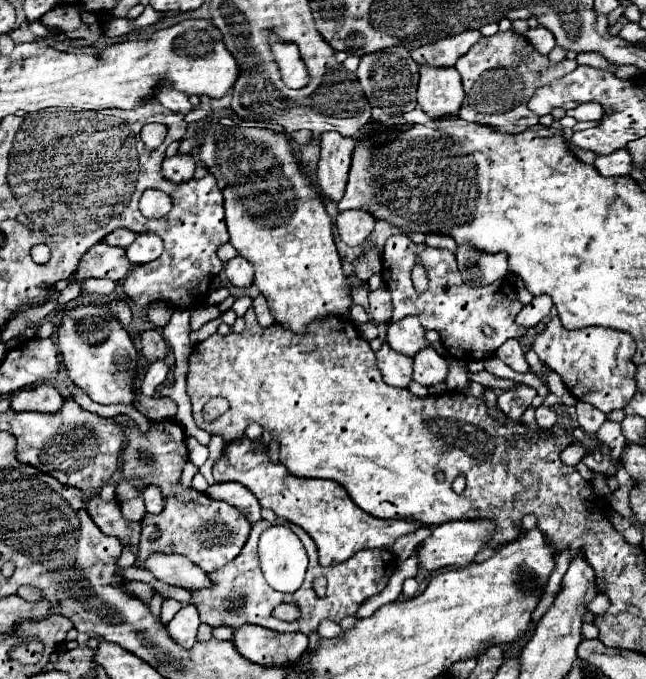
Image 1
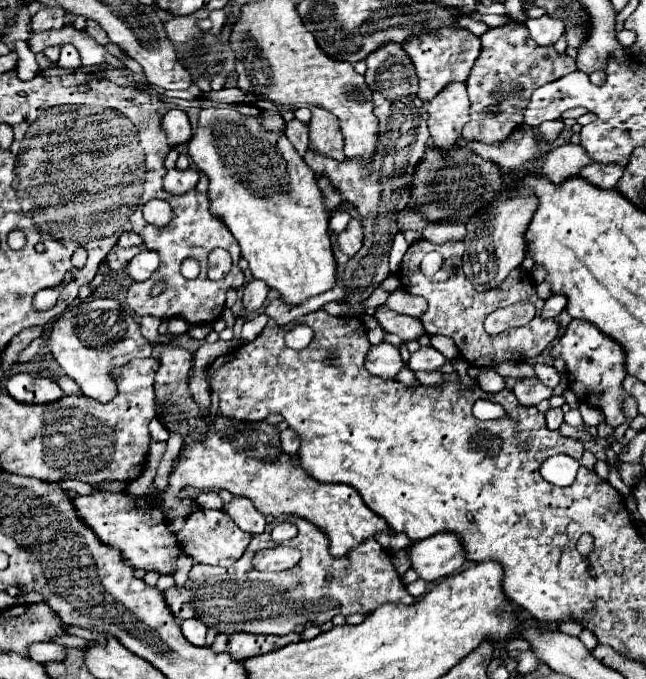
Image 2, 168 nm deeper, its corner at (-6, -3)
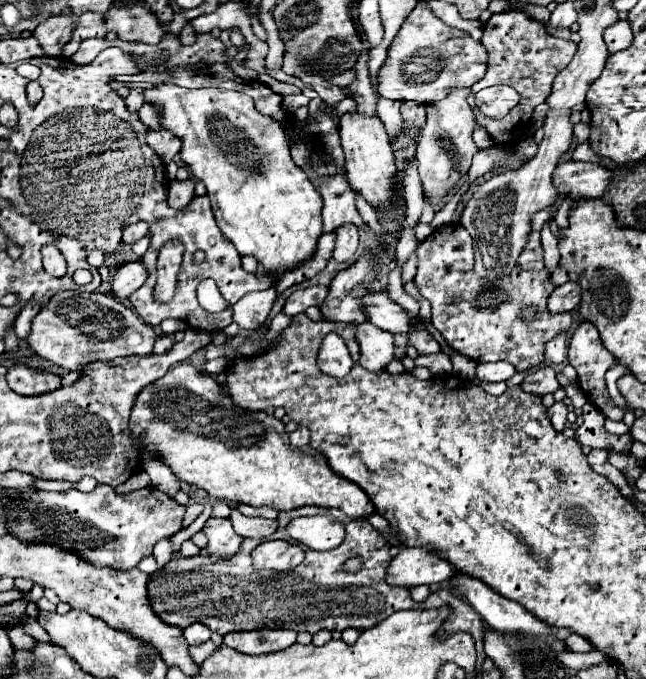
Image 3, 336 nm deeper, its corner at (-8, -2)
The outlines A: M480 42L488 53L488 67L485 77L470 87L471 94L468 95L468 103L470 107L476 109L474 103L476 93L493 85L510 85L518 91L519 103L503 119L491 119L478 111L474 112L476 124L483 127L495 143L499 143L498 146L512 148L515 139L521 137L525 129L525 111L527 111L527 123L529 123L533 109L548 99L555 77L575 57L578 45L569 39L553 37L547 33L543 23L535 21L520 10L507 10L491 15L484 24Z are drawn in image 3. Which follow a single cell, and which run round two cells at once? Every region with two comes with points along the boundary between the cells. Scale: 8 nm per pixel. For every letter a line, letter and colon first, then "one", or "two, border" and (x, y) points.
A: one

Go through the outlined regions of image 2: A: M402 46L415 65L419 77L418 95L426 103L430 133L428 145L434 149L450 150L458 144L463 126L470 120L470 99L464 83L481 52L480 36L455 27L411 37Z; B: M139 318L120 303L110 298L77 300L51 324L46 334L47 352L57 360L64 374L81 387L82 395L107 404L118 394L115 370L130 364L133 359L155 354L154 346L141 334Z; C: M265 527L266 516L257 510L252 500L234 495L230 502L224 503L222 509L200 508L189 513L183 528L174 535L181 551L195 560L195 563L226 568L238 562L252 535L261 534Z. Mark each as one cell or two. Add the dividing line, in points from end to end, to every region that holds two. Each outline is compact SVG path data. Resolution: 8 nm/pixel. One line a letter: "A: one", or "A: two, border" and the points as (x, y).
A: two, border (463, 83), (461, 81), (453, 81), (446, 84), (425, 102)
B: one
C: two, border (222, 508), (240, 529), (252, 534)

